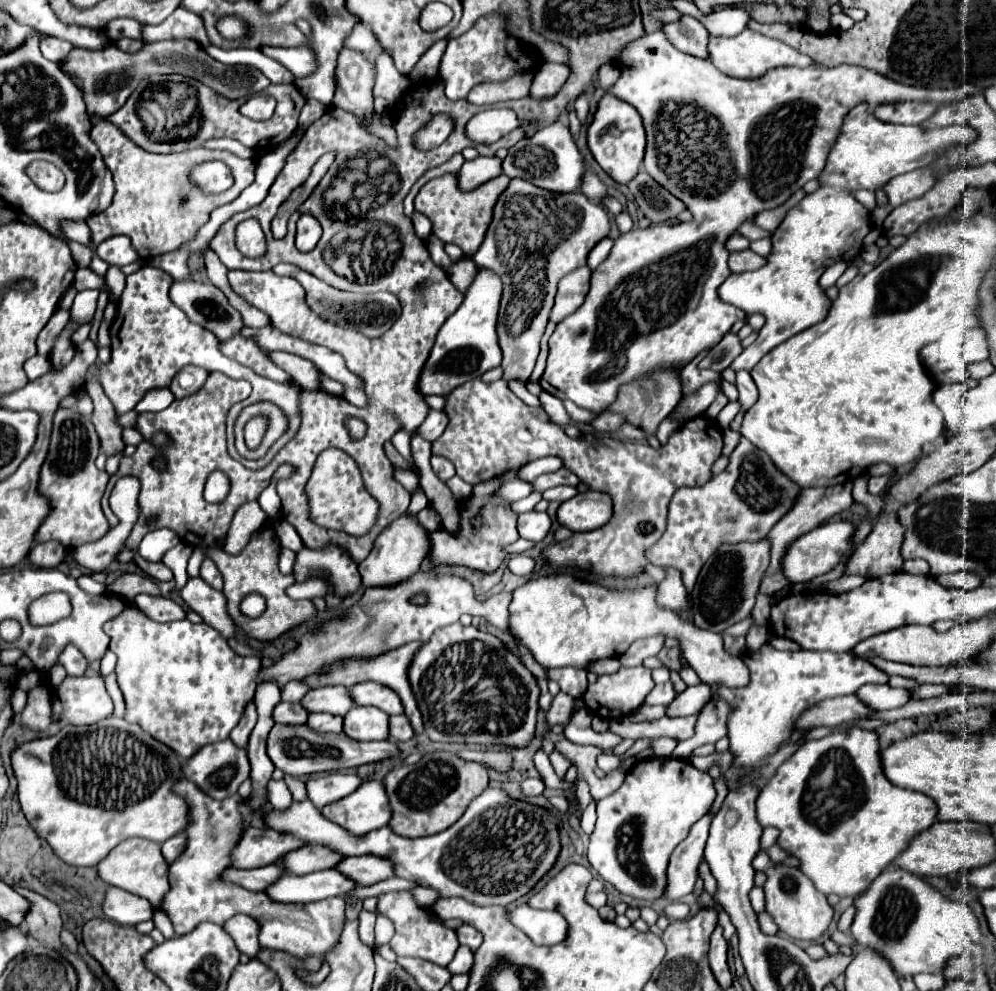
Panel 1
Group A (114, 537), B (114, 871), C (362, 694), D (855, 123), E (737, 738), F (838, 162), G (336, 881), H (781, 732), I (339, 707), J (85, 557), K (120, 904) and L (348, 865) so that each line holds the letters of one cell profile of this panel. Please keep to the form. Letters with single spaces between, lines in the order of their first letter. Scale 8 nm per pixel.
A J
B
C
D F
E H
G
I
K
L

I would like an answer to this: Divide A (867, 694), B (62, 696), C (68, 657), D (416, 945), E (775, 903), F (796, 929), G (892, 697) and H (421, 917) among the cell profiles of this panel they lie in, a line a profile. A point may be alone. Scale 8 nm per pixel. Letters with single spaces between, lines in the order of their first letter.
A G
B
C
D H
E F

